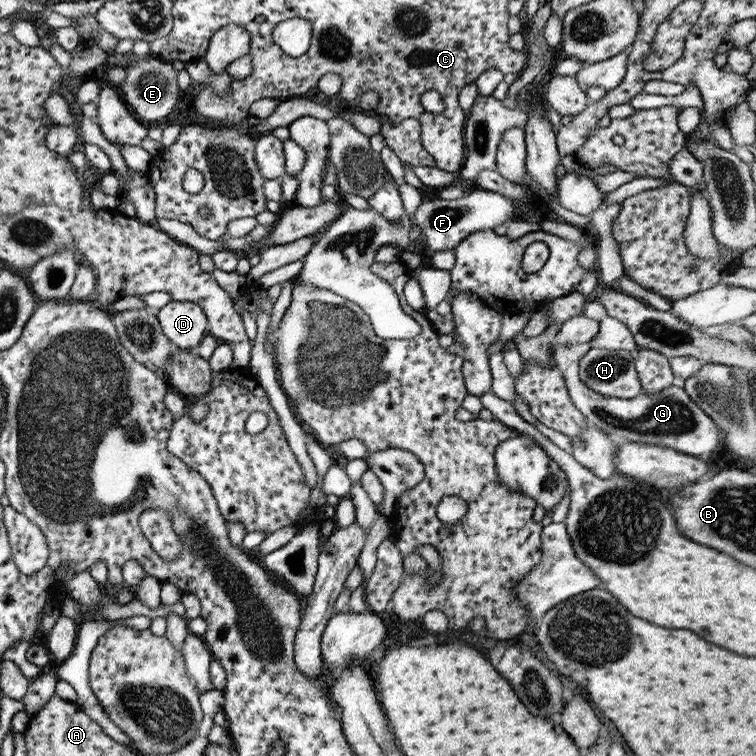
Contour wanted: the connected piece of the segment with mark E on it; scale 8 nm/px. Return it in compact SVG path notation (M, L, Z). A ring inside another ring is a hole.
M150 56L144 61L131 62L123 68L126 71L126 78L123 83L116 85L116 89L130 112L148 126L153 126L167 117L181 96L176 84L177 72L172 70L171 63Z

